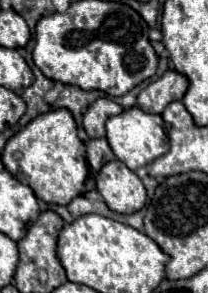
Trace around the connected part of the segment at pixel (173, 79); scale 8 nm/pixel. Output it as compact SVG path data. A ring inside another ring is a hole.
M166 71L158 81L144 87L138 95L138 107L144 113L160 115L166 105L180 101L188 89L188 79L176 71Z

